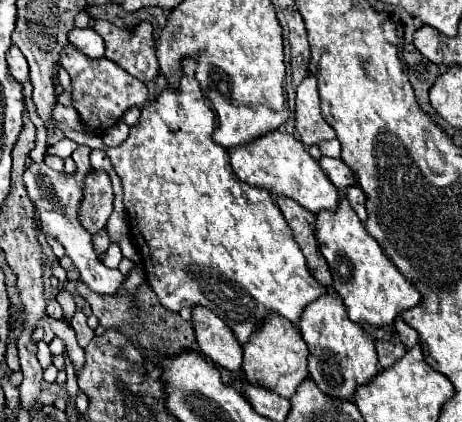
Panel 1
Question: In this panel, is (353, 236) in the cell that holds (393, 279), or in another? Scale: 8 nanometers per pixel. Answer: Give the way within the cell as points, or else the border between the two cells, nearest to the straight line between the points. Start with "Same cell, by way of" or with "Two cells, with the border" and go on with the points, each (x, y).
Same cell, by way of (372, 260), (351, 251)

